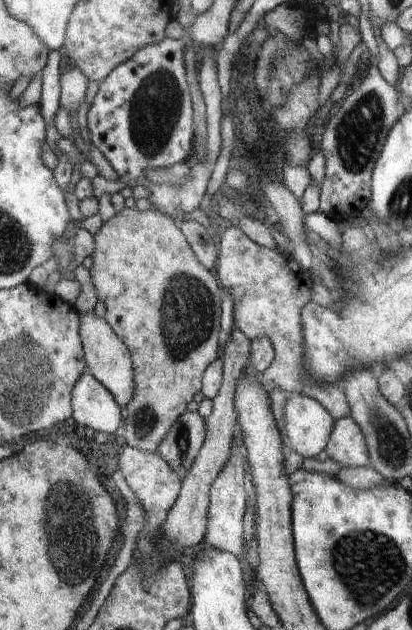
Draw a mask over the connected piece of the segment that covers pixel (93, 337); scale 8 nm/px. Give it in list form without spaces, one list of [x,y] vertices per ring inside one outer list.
[[[78,311],[80,330],[79,335],[83,346],[85,363],[91,375],[112,395],[118,406],[127,407],[133,399],[135,391],[135,374],[131,354],[126,345],[114,334],[104,317],[82,315]]]

